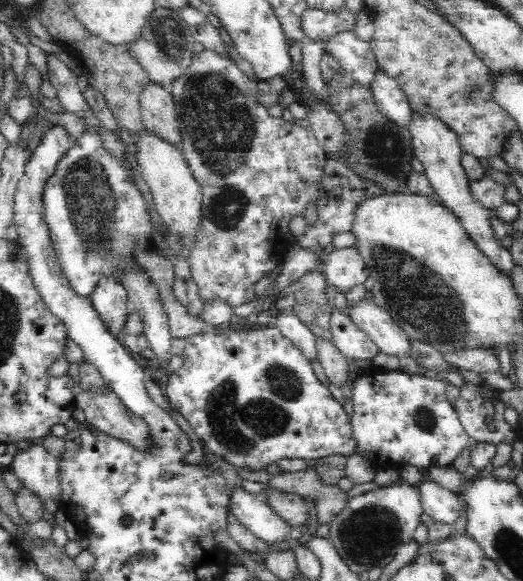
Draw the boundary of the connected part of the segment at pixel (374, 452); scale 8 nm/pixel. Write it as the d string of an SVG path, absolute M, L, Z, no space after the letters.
M386 364L384 367L381 366L368 368L365 373L359 375L354 382L352 390L352 405L353 405L353 416L351 418L353 434L357 441L357 454L368 458L376 467L400 467L405 464L411 464L411 466L417 466L417 468L427 468L429 466L452 466L453 460L461 454L463 448L469 446L471 442L470 436L465 432L461 419L458 417L458 412L455 408L455 401L459 398L460 392L459 387L452 385L444 380L435 380L435 378L426 378L425 376L417 376L417 374L406 374L403 371L396 369L390 364Z

